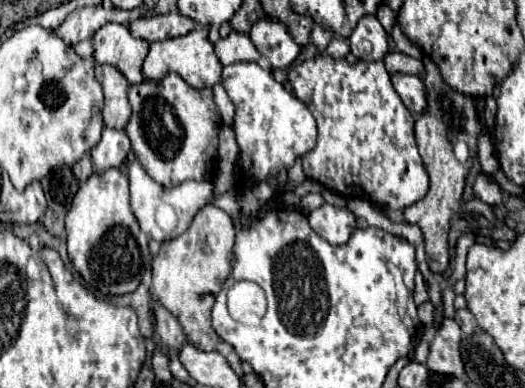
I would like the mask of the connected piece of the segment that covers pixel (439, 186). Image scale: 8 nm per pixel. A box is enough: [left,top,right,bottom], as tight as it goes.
[404,56,482,274]

